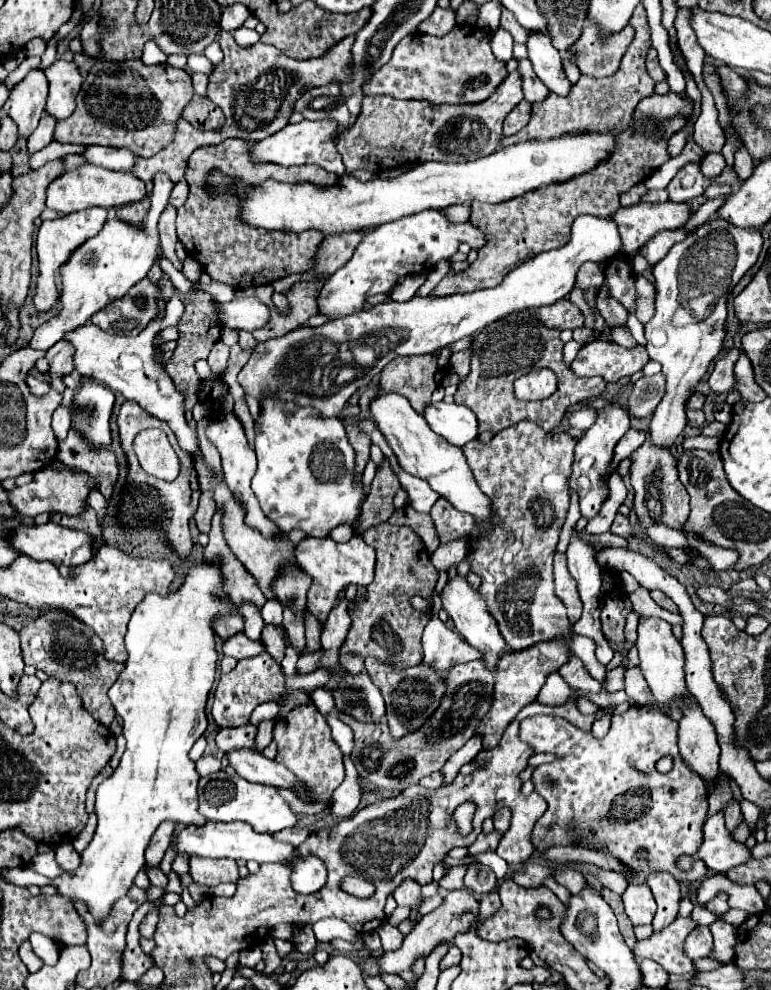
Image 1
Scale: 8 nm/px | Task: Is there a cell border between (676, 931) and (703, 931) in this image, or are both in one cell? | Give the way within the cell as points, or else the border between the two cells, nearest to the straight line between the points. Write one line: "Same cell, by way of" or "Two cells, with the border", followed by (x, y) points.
Two cells, with the border (692, 961), (688, 956), (685, 956), (684, 943), (687, 939), (687, 936), (689, 936), (689, 934), (694, 929), (697, 929), (698, 926)

